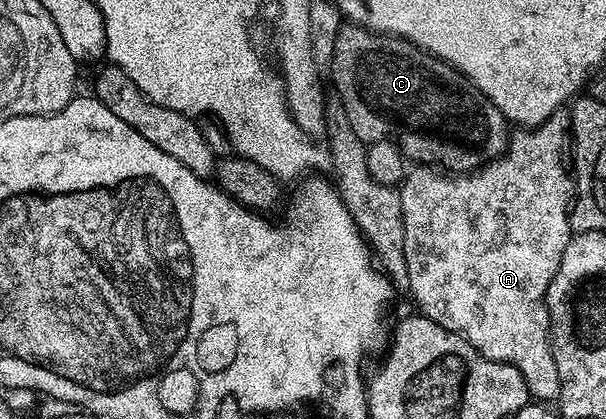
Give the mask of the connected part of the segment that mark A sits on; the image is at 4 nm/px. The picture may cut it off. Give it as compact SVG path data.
M566 110L554 111L539 127L520 130L520 135L510 136L507 149L497 159L484 163L478 171L470 173L444 173L439 169L432 169L427 165L419 165L408 170L405 178L398 188L403 210L403 224L405 225L405 261L407 262L406 286L411 287L411 295L420 312L441 325L446 331L460 335L469 345L473 345L485 357L493 361L501 361L513 365L525 377L527 388L532 396L539 401L555 401L559 398L559 378L557 365L553 361L551 352L551 322L547 312L547 290L549 283L561 265L561 257L565 253L565 245L569 245L573 228L569 218L569 208L573 203L573 179L563 168L563 142L568 142L571 129L571 116Z

